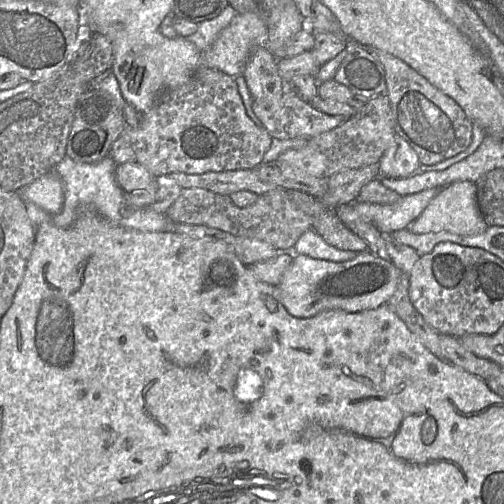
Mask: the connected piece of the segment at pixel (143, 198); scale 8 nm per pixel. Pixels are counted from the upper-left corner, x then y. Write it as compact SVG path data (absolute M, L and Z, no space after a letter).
M136 161L117 165L115 179L129 206L144 208L154 201L157 179Z

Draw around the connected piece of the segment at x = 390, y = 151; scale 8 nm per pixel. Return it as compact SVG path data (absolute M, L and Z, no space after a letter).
M398 134L378 162L380 177L388 178L409 177L418 171L419 165L416 152Z

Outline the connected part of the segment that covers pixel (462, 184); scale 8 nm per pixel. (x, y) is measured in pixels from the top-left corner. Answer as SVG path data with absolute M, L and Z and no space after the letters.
M464 180L454 182L442 188L408 229L415 234L450 232L459 235L475 236L484 232L488 227L489 224L478 206L475 183Z

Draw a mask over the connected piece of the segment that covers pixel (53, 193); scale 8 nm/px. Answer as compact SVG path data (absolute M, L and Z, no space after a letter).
M54 169L45 172L16 192L23 201L34 203L50 215L57 215L63 210L64 185Z

